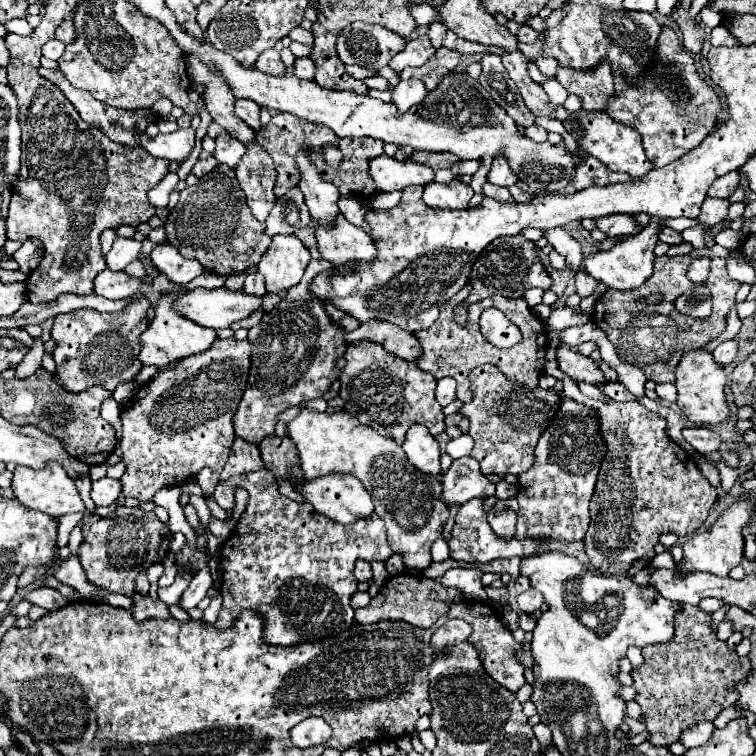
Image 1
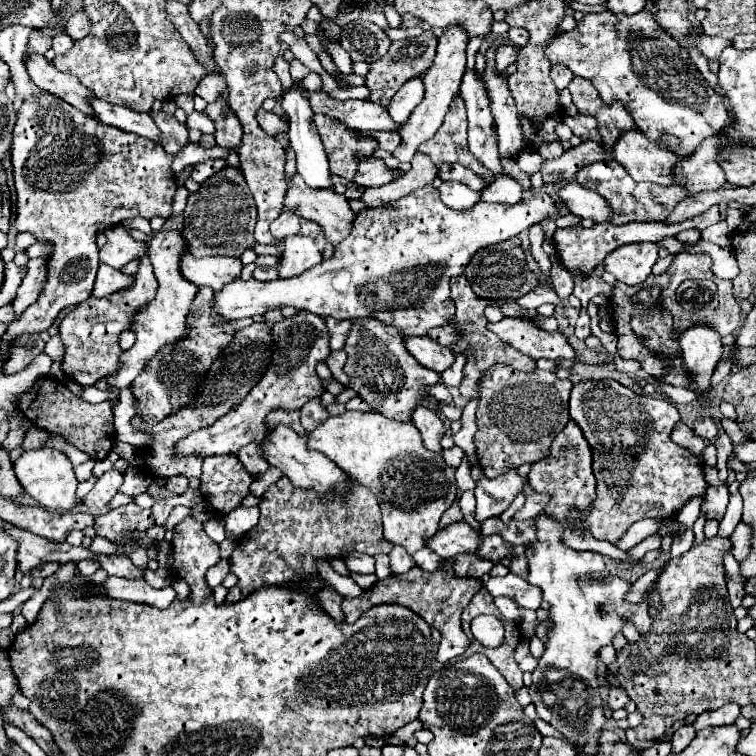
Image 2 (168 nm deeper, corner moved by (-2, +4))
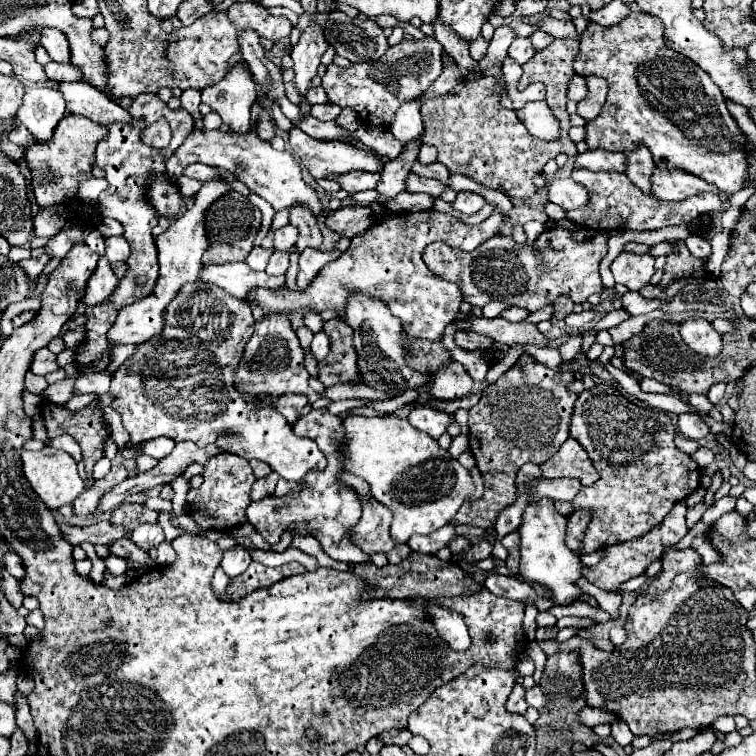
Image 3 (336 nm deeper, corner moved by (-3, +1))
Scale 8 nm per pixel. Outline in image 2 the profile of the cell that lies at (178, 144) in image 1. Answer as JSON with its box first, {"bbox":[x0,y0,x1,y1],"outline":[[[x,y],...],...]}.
{"bbox":[90,98,160,144],"outline":[[[100,98],[90,100],[90,104],[92,104],[96,116],[100,118],[100,122],[104,122],[108,126],[114,126],[114,128],[120,128],[124,132],[134,132],[142,138],[148,138],[148,140],[160,144],[160,130],[154,124],[150,114],[132,112],[130,108],[114,106],[114,104],[110,104],[106,100],[100,100]]]}

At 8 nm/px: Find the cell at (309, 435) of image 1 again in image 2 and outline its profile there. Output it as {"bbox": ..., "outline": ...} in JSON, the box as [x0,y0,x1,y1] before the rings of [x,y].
{"bbox":[306,410,456,554],"outline":[[[346,410],[340,416],[330,416],[316,424],[308,434],[306,446],[308,450],[326,454],[350,478],[376,494],[382,510],[384,538],[406,548],[408,554],[426,546],[438,530],[440,516],[456,502],[454,468],[448,466],[446,470],[442,454],[428,452],[422,446],[420,432],[412,422],[402,424],[376,412]]]}

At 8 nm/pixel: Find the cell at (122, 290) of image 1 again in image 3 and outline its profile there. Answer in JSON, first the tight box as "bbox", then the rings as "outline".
{"bbox":[81,257,119,305],"outline":[[[101,257],[95,271],[93,271],[93,275],[89,277],[89,283],[85,285],[85,295],[83,295],[81,301],[85,305],[99,305],[113,293],[117,283],[119,283],[119,279],[111,271],[109,261],[105,257]]]}

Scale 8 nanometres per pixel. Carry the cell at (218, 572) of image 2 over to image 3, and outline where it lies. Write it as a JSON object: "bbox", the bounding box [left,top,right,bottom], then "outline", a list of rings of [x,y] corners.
{"bbox":[221,545,251,577],"outline":[[[237,545],[237,547],[233,547],[233,549],[229,549],[229,551],[223,553],[221,567],[223,567],[223,571],[225,571],[229,577],[235,577],[235,575],[243,573],[243,571],[249,567],[249,563],[251,563],[249,551],[247,551],[245,547]]]}

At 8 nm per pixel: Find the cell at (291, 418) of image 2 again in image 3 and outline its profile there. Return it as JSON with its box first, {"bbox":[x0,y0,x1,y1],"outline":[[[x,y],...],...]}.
{"bbox":[277,393,309,425],"outline":[[[285,393],[277,397],[277,409],[285,419],[293,425],[297,421],[297,415],[303,411],[303,407],[309,403],[309,399],[301,393]]]}

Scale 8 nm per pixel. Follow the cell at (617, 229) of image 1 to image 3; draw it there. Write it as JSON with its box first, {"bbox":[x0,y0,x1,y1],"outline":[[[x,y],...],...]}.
{"bbox":[549,179,589,209],"outline":[[[551,179],[549,181],[549,201],[563,209],[577,209],[589,203],[585,189],[573,179]]]}

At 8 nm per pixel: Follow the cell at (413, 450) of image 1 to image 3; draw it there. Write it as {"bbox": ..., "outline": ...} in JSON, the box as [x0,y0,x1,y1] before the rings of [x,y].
{"bbox":[407,405,451,439],"outline":[[[427,405],[413,407],[407,419],[413,427],[417,427],[419,431],[431,435],[433,439],[437,439],[441,433],[445,433],[447,425],[451,421],[451,417],[447,413],[443,413],[439,409],[433,409],[433,407],[427,407]]]}

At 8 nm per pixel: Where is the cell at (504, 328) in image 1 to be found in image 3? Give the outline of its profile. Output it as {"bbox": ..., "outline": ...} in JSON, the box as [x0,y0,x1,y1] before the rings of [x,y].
{"bbox":[453,315,547,347],"outline":[[[463,315],[453,319],[453,325],[457,331],[473,331],[485,337],[491,337],[497,343],[521,343],[521,345],[537,345],[547,347],[547,339],[537,331],[535,325],[521,321],[521,323],[509,323],[501,317],[487,319],[487,317],[475,317],[475,315]]]}

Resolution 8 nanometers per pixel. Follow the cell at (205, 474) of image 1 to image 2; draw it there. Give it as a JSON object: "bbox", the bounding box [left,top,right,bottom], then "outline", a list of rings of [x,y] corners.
{"bbox":[200,454,252,514],"outline":[[[224,454],[204,458],[200,482],[202,496],[214,506],[216,512],[226,514],[240,506],[240,500],[248,496],[252,476],[234,454]]]}

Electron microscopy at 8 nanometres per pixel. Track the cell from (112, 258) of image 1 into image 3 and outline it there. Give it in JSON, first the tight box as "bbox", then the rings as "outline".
{"bbox":[105,237,129,263],"outline":[[[109,237],[105,239],[105,247],[107,247],[107,259],[109,263],[117,263],[117,261],[127,261],[129,259],[129,243],[123,237]]]}

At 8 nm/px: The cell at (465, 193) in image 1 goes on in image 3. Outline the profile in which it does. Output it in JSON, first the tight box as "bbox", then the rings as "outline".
{"bbox":[451,191,485,215],"outline":[[[463,191],[463,193],[457,193],[457,199],[451,205],[453,205],[453,209],[457,209],[461,213],[473,215],[473,213],[477,213],[485,205],[485,199],[481,195],[477,195],[477,193]]]}

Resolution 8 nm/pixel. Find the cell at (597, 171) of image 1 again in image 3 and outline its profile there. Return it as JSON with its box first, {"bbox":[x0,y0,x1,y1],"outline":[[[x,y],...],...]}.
{"bbox":[565,169,721,231],"outline":[[[573,169],[571,179],[583,185],[589,193],[589,207],[565,211],[565,219],[575,223],[577,227],[583,229],[631,229],[631,231],[653,231],[653,229],[663,229],[667,225],[681,225],[681,223],[691,223],[699,215],[707,211],[719,211],[721,201],[717,195],[695,195],[685,201],[659,201],[651,195],[645,195],[639,187],[635,187],[627,175],[619,173],[593,173],[585,169]]]}

